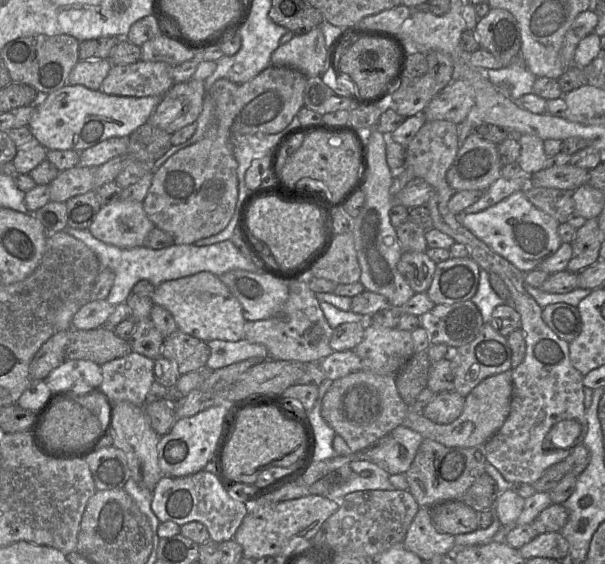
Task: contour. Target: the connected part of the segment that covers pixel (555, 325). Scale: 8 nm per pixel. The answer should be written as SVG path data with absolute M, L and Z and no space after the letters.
M554 303L542 308L542 318L560 338L570 343L580 333L581 317L577 307L567 303Z

